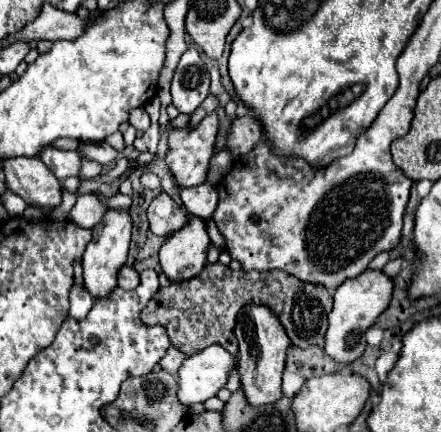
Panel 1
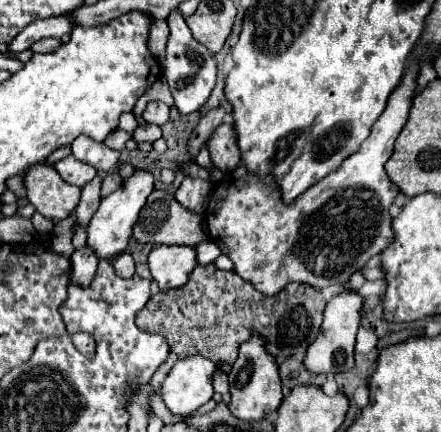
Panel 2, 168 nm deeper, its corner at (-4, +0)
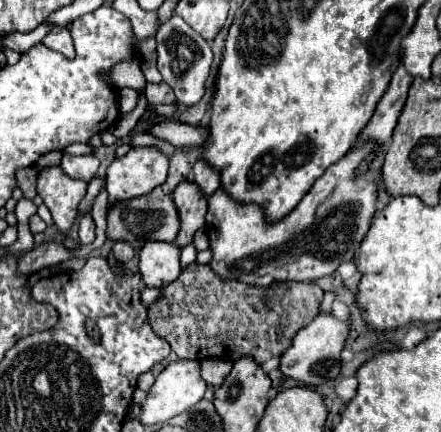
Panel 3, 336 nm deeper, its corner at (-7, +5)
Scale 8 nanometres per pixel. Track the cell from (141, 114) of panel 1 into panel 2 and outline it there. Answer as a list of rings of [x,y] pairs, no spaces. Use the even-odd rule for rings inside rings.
[[[148,102],[148,104],[146,104],[146,110],[144,110],[144,114],[142,114],[142,118],[144,118],[148,124],[162,126],[162,124],[168,120],[168,112],[170,112],[170,108],[168,108],[166,104]]]

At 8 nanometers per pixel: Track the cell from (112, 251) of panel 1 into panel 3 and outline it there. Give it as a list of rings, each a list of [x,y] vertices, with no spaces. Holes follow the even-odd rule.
[[[135,147],[123,157],[115,157],[115,161],[107,169],[107,193],[109,203],[115,199],[131,199],[135,195],[147,195],[147,191],[165,183],[169,171],[169,157],[157,147]]]

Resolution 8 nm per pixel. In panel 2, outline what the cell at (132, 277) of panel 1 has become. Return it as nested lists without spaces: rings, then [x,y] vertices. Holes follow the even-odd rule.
[[[124,252],[122,256],[118,256],[116,260],[114,260],[114,270],[116,270],[116,274],[120,276],[120,278],[132,278],[134,276],[134,260],[132,260],[132,256],[128,254],[128,252]]]

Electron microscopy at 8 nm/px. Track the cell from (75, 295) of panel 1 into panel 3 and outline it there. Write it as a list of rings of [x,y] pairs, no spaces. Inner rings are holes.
[[[79,215],[79,243],[89,245],[95,239],[95,223],[91,215]]]

